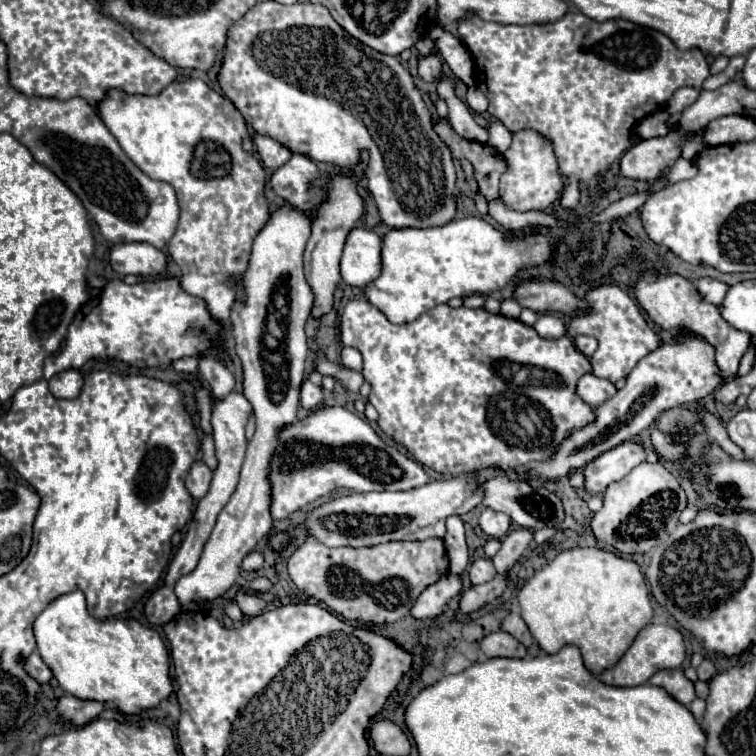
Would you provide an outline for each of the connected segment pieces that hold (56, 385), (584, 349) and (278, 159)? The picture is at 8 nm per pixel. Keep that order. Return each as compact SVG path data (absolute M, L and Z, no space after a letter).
M68 369L68 371L56 373L48 381L48 387L56 399L76 399L80 395L82 383L84 383L82 375L76 369Z
M578 335L578 337L574 339L574 345L576 345L576 349L578 349L580 353L584 353L586 357L590 357L590 355L596 351L596 347L598 347L598 341L596 341L596 337Z
M256 133L254 135L254 145L258 149L262 165L268 167L268 169L272 169L272 171L278 169L278 167L282 167L292 157L292 151L288 147L284 147L282 143L278 143L276 139L272 139L268 135Z

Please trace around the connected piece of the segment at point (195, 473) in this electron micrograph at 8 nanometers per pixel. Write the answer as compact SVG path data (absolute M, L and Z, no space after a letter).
M196 461L186 477L186 489L194 499L202 499L210 489L210 481L212 481L212 471L202 461Z

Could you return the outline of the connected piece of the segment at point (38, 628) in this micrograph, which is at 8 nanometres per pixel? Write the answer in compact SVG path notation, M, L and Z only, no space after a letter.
M80 589L48 603L34 619L34 637L42 661L58 685L74 697L114 703L122 713L134 715L156 707L172 693L170 657L162 637L136 619L92 617Z

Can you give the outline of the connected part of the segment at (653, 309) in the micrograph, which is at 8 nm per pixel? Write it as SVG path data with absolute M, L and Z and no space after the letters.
M644 271L636 283L636 299L642 305L642 309L648 313L648 317L662 327L664 331L682 333L682 335L694 335L710 343L716 351L716 365L720 369L720 375L724 379L734 379L738 373L738 363L744 355L744 351L750 345L748 333L740 333L738 329L732 329L722 317L718 305L708 305L700 301L700 295L696 293L694 285L686 281L680 275L660 275L656 271Z

